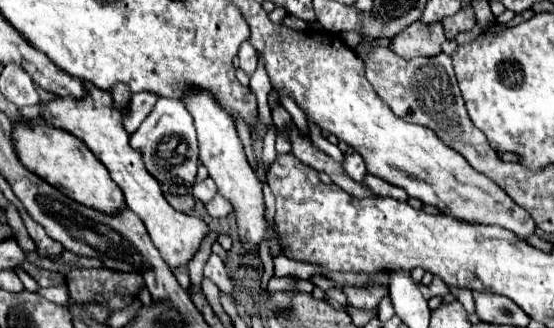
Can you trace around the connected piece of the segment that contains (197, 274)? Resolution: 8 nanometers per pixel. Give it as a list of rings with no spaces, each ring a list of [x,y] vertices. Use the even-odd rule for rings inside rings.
[[[211,231],[203,239],[198,252],[187,266],[190,281],[193,285],[193,293],[191,293],[191,295],[193,295],[193,301],[197,303],[197,307],[199,307],[201,311],[207,311],[207,303],[203,303],[203,293],[201,291],[203,268],[212,253],[212,244],[217,241],[217,238],[218,234],[214,231]]]

